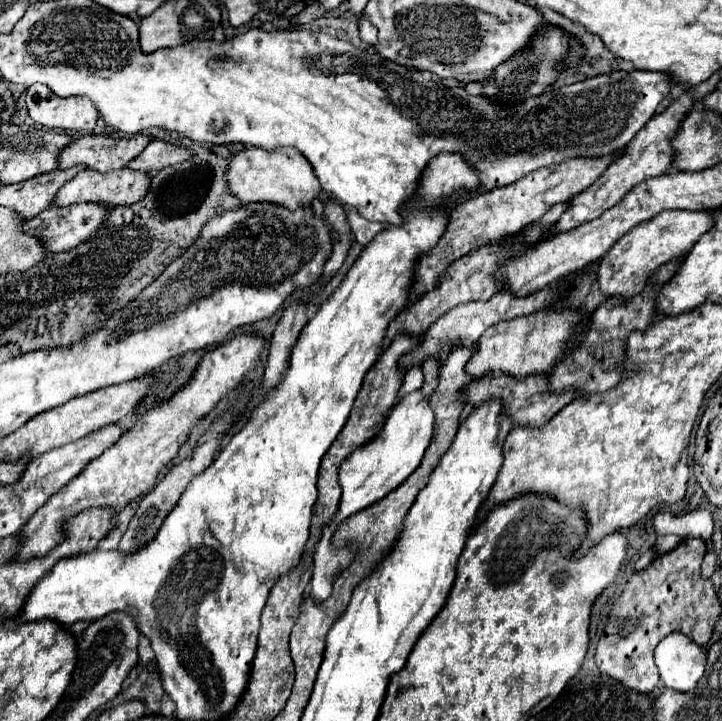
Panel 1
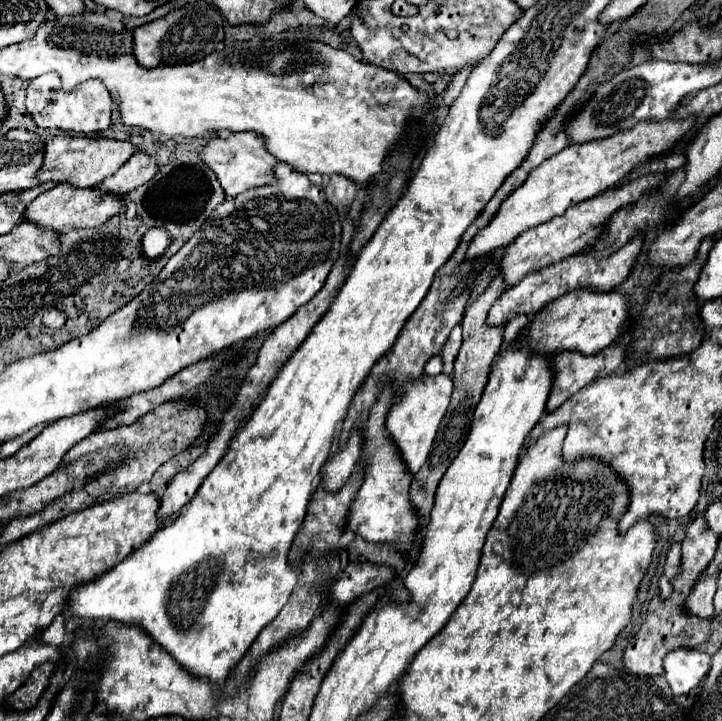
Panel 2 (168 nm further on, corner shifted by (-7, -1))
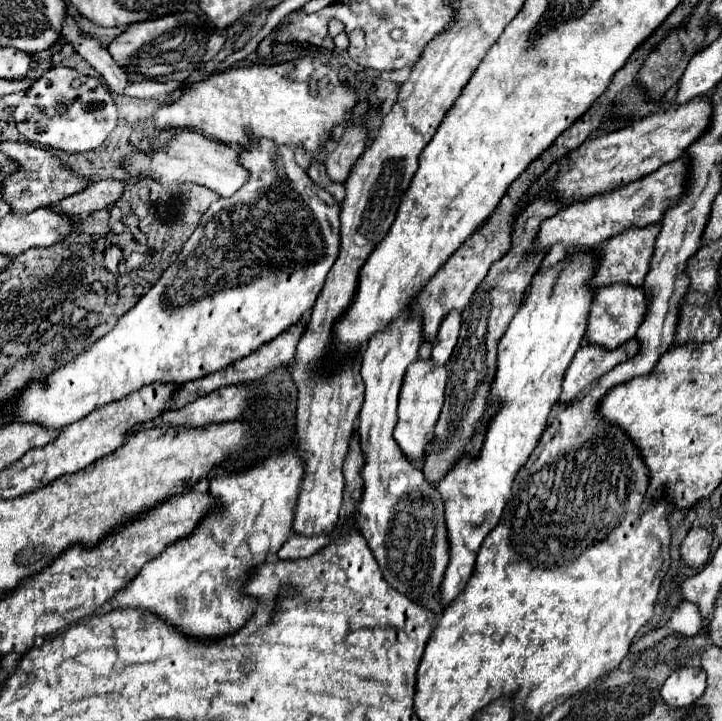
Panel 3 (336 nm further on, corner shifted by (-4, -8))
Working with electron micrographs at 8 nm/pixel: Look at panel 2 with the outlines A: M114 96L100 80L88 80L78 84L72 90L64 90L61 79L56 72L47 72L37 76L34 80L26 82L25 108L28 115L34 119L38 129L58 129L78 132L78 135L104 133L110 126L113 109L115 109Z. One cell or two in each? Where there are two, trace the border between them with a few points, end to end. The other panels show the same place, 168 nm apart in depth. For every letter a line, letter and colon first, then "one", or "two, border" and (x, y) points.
A: one

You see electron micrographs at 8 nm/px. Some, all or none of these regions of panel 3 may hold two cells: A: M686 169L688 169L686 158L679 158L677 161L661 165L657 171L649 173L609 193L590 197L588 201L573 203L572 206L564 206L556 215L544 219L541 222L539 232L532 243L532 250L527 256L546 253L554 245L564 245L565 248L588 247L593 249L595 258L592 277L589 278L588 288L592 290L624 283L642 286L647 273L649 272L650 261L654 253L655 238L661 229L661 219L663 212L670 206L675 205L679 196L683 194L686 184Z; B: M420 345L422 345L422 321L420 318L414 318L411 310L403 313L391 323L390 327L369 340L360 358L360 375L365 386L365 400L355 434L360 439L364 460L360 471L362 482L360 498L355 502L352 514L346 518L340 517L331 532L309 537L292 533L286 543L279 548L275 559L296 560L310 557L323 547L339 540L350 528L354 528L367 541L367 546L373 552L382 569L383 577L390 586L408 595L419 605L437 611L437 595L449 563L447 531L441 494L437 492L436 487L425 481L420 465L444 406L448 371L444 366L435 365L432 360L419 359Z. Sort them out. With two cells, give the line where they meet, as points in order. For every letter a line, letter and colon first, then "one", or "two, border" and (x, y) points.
A: two, border (659, 223), (652, 222), (645, 226), (633, 226), (603, 240), (592, 248)
B: two, border (418, 359), (404, 372), (392, 434), (405, 456), (419, 465)

